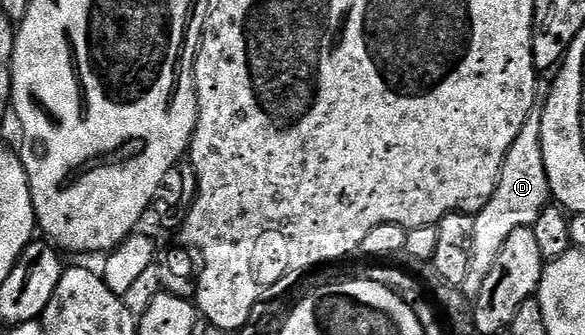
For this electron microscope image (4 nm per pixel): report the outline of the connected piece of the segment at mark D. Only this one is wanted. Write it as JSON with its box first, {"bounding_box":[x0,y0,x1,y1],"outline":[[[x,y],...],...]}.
{"bounding_box":[461,104,551,300],"outline":[[[536,104],[532,112],[528,112],[524,128],[520,128],[516,144],[508,148],[508,156],[504,160],[496,184],[496,192],[488,200],[488,204],[484,204],[484,208],[474,215],[472,256],[468,264],[468,276],[464,276],[464,284],[461,287],[464,296],[472,300],[477,298],[480,288],[484,288],[484,279],[488,277],[488,272],[492,272],[492,264],[496,264],[496,256],[500,256],[500,248],[504,248],[504,240],[508,240],[509,234],[516,232],[516,228],[533,226],[551,198],[548,172],[544,168],[542,107]]]}

